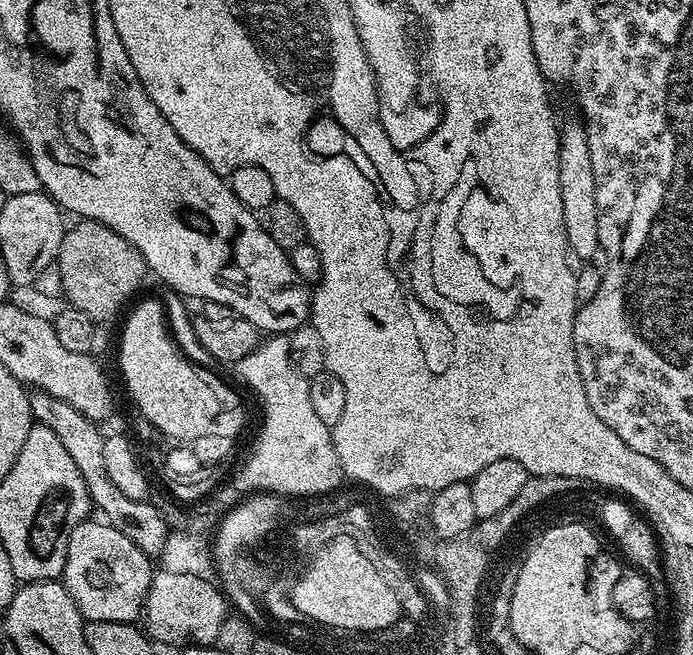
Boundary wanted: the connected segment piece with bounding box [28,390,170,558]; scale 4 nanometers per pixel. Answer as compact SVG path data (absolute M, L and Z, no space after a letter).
M36 390L29 395L28 401L33 421L54 430L55 436L61 440L62 446L69 452L74 466L78 466L78 474L82 474L82 482L86 482L86 490L92 499L93 509L107 523L114 525L122 534L126 534L126 538L130 538L130 542L134 542L134 546L138 546L149 558L159 554L167 542L169 528L155 503L126 498L126 494L122 494L122 490L118 490L118 486L110 482L102 455L105 433L99 432L96 429L99 427L93 421L87 420L78 410L74 410L74 406L50 394Z

